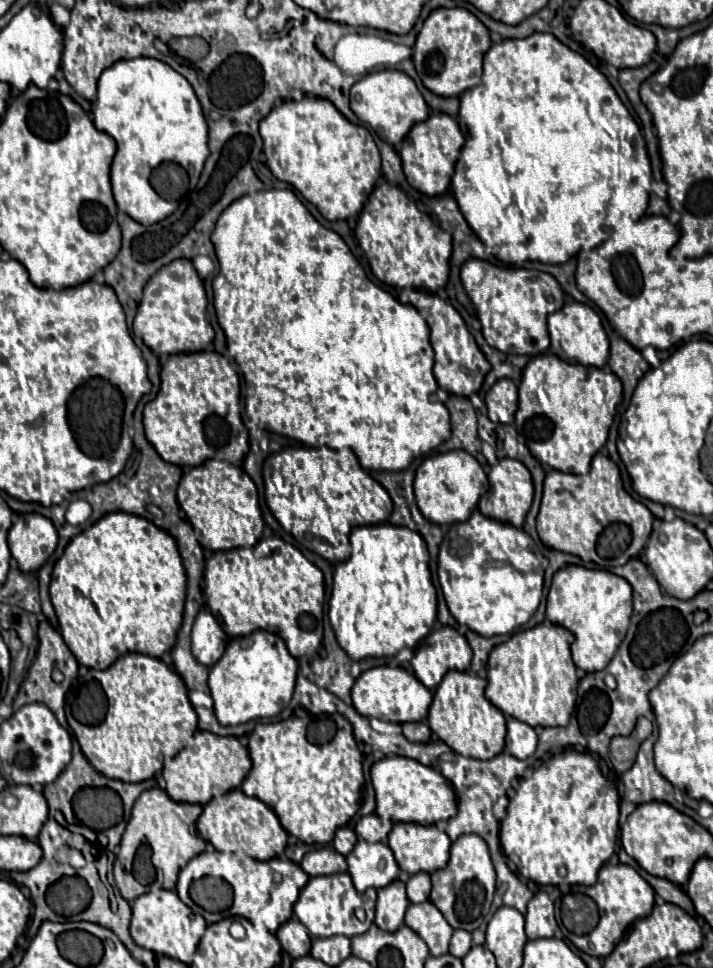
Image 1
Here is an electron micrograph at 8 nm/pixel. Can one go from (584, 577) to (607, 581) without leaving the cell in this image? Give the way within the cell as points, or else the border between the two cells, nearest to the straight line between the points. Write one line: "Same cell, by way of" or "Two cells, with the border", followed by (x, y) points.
Same cell, by way of (595, 578)

